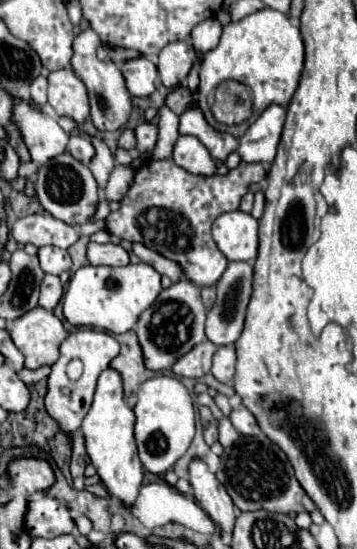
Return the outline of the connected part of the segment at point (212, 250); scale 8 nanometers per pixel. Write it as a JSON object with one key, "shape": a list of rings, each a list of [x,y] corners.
{"shape":[[[171,158],[149,160],[143,166],[147,168],[135,172],[133,186],[121,200],[121,208],[107,216],[107,230],[129,242],[143,242],[147,248],[177,262],[185,278],[199,288],[215,286],[227,270],[229,260],[213,242],[211,224],[217,216],[239,208],[241,196],[247,192],[249,184],[265,178],[265,168],[261,164],[241,162],[225,176],[203,178],[185,172]]]}

